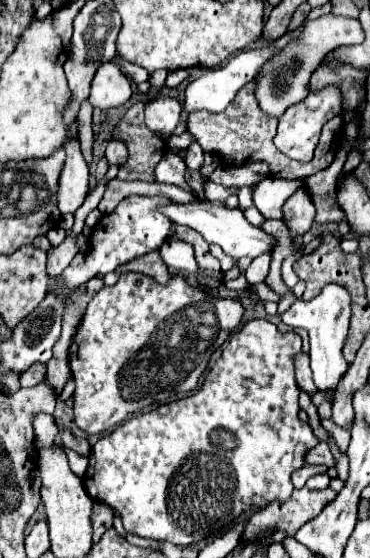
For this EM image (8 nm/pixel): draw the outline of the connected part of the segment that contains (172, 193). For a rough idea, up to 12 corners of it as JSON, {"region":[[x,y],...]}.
{"region":[[110,181],[98,209],[110,214],[131,194],[164,195],[172,201],[196,197],[172,184]]}

